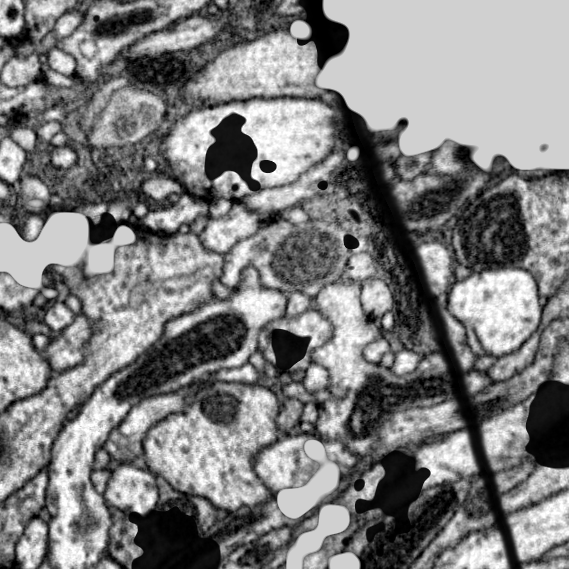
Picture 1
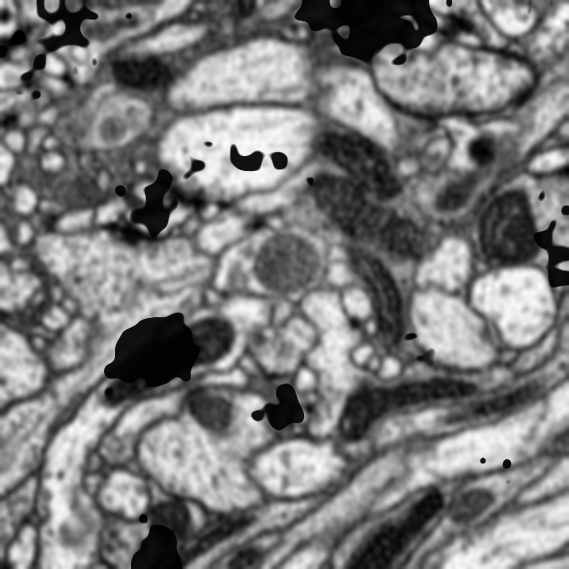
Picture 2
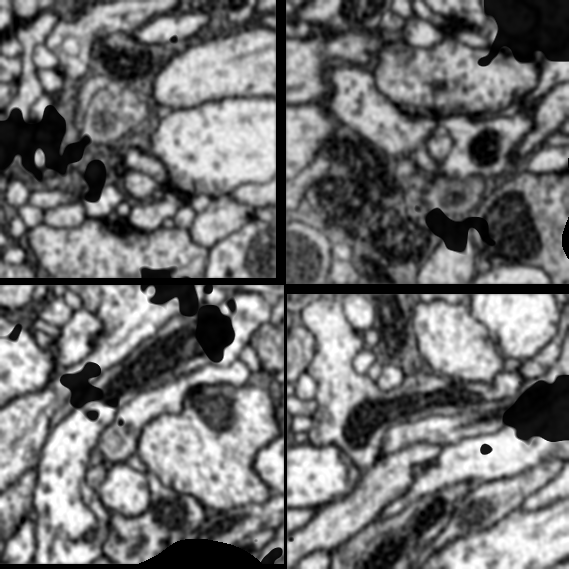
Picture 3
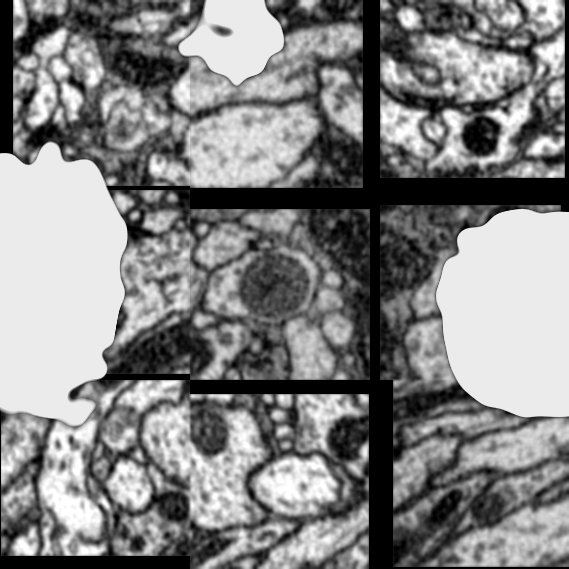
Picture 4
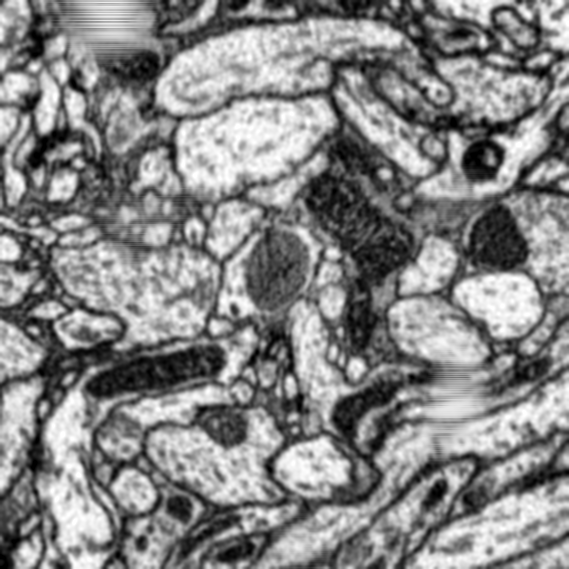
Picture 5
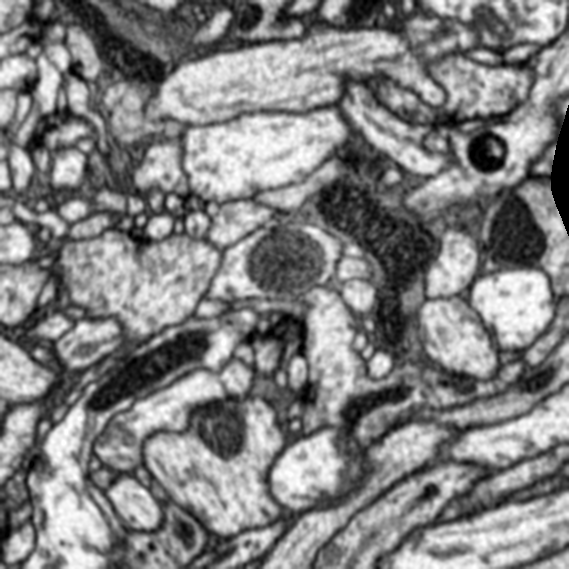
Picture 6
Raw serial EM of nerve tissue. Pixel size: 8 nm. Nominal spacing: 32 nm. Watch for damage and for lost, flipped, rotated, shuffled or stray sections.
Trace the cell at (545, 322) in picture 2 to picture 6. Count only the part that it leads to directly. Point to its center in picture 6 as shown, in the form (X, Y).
(516, 306)

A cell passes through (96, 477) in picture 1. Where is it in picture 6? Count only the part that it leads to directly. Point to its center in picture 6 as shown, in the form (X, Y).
(103, 479)

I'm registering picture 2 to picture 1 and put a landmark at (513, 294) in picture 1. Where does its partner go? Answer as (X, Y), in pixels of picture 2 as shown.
(529, 289)

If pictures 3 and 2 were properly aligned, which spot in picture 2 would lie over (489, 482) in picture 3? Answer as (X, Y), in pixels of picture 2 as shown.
(487, 473)

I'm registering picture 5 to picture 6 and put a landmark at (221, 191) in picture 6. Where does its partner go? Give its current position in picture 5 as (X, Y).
(216, 190)

